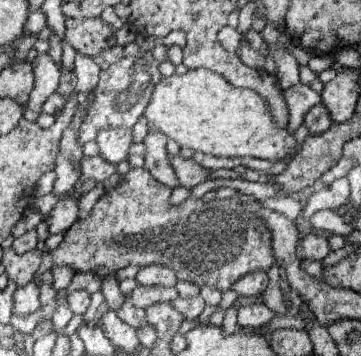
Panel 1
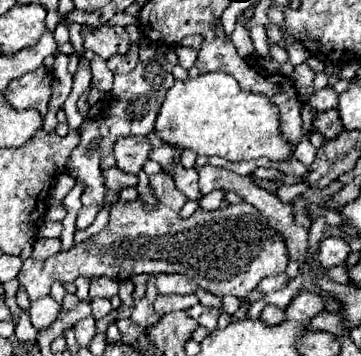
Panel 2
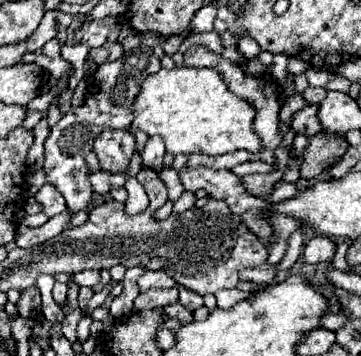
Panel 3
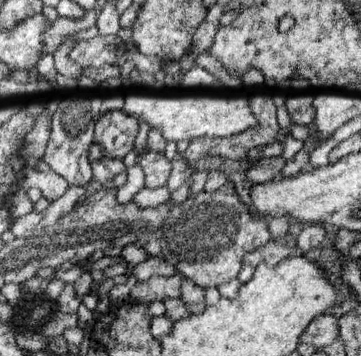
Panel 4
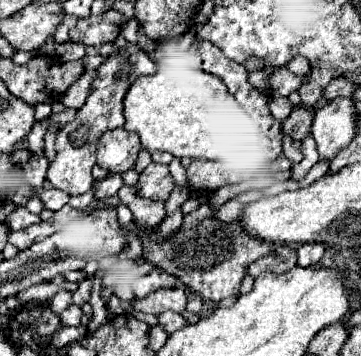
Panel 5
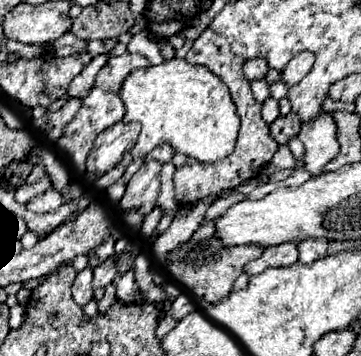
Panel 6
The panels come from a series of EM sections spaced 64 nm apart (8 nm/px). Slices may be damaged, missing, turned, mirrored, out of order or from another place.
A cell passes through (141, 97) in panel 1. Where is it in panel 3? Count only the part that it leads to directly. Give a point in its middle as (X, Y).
(114, 85)

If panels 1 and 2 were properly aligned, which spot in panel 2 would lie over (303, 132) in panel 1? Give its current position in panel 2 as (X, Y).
(319, 135)

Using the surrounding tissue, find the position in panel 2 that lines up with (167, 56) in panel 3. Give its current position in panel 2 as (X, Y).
(182, 64)

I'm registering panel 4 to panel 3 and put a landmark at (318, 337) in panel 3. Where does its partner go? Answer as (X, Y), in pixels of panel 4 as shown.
(314, 326)

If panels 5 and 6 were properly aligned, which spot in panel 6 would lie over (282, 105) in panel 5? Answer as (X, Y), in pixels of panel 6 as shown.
(275, 108)

